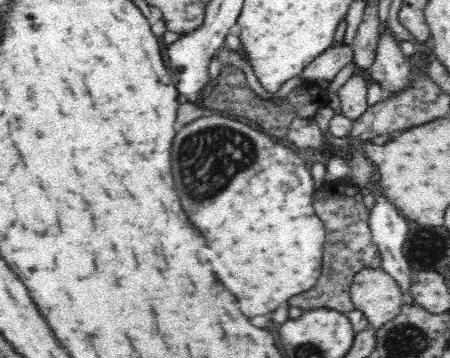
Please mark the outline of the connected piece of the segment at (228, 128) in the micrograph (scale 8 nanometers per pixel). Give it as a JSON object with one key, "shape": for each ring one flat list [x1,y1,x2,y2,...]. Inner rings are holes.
{"shape":[[210,115,192,121,178,131,172,145,172,171,184,213,194,227,210,239,204,253,216,279,238,297,240,309,248,319,272,313,280,303,314,287,322,269,325,227,322,218,318,219,314,213,312,175,294,151,237,120]]}

